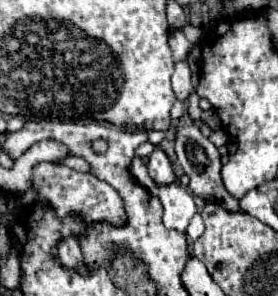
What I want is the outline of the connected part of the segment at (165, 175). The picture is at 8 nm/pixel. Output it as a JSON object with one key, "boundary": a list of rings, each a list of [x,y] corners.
{"boundary":[[[158,148],[150,154],[148,172],[150,172],[150,178],[152,178],[156,184],[160,184],[160,186],[168,186],[170,182],[176,180],[168,156],[166,156],[162,150],[158,150]]]}

